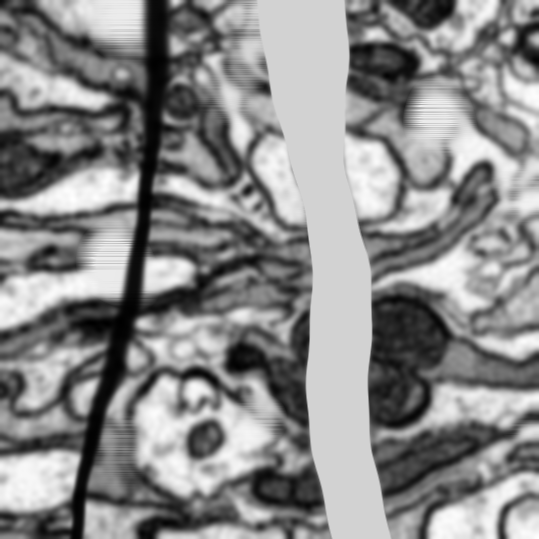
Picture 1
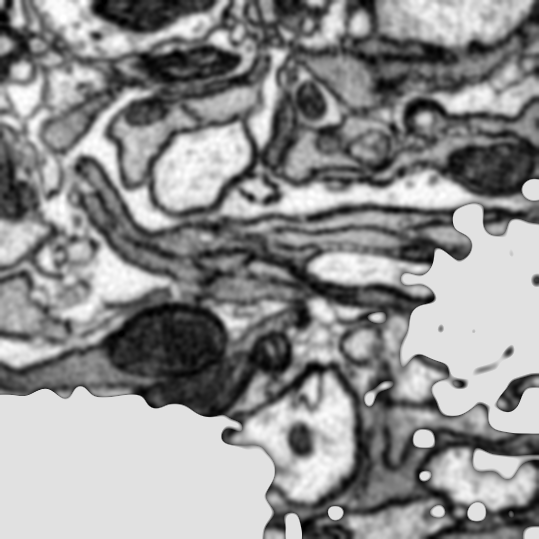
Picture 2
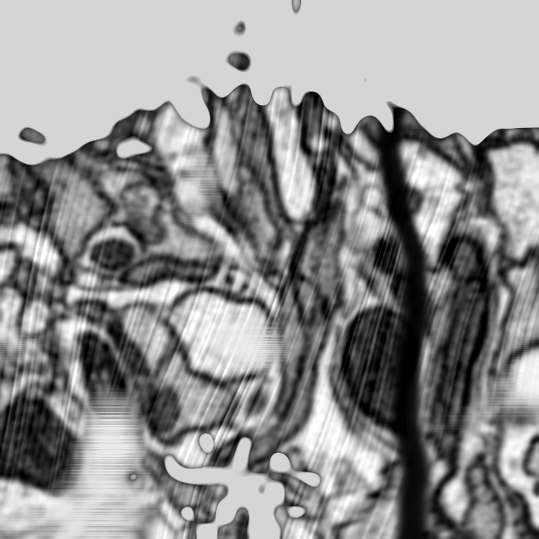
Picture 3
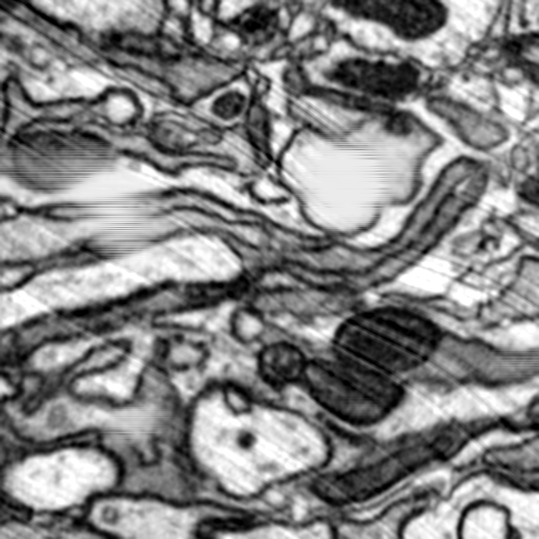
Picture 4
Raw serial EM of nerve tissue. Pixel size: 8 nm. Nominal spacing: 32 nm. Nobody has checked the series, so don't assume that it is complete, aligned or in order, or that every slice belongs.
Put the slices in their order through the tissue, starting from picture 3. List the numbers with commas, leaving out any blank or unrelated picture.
3, 1, 2, 4

